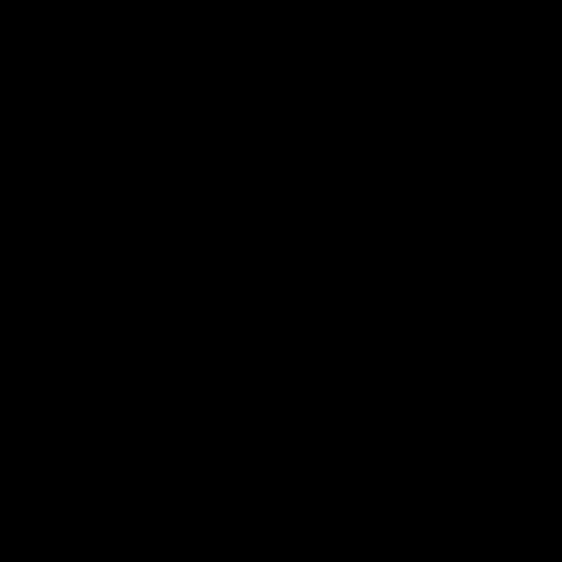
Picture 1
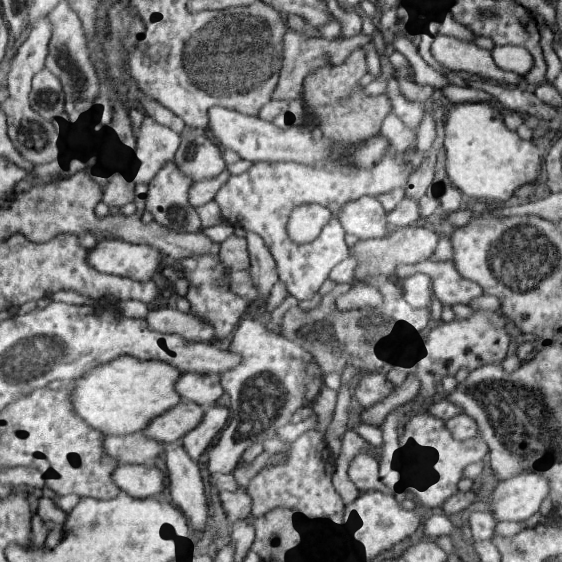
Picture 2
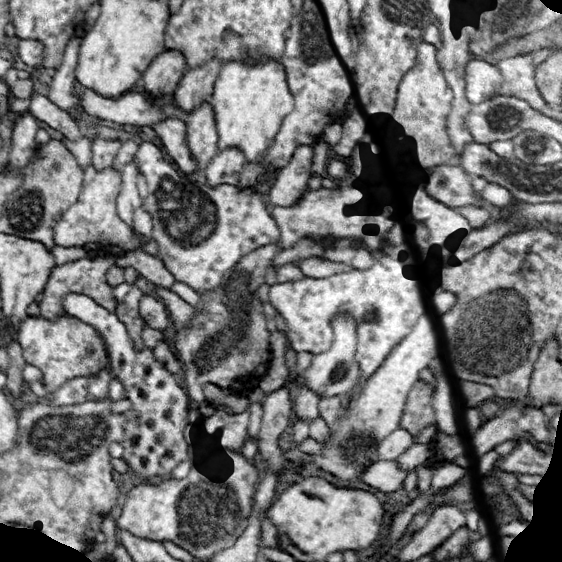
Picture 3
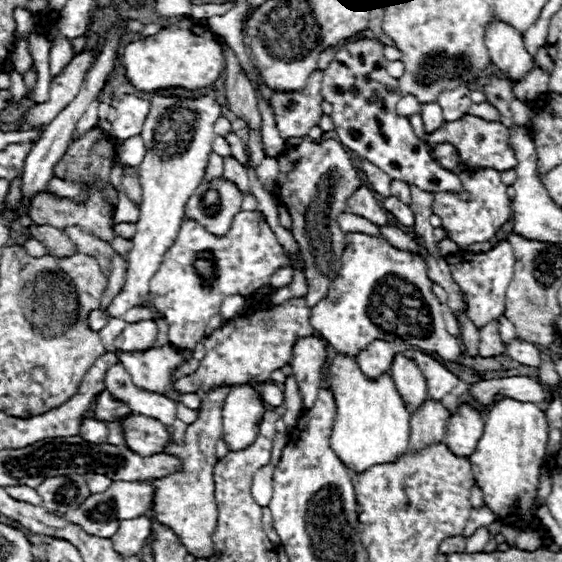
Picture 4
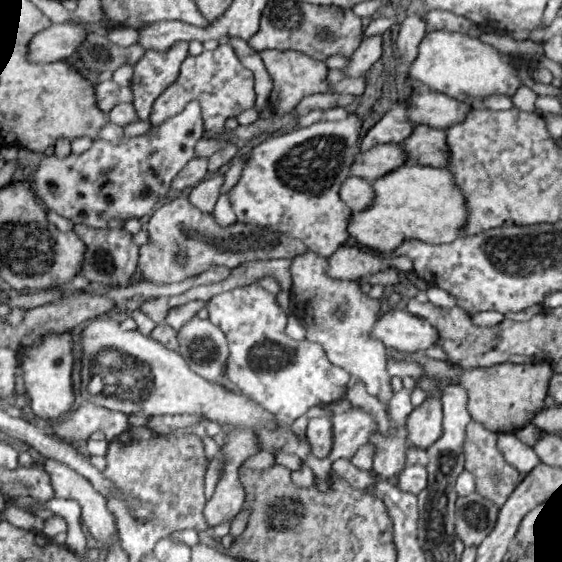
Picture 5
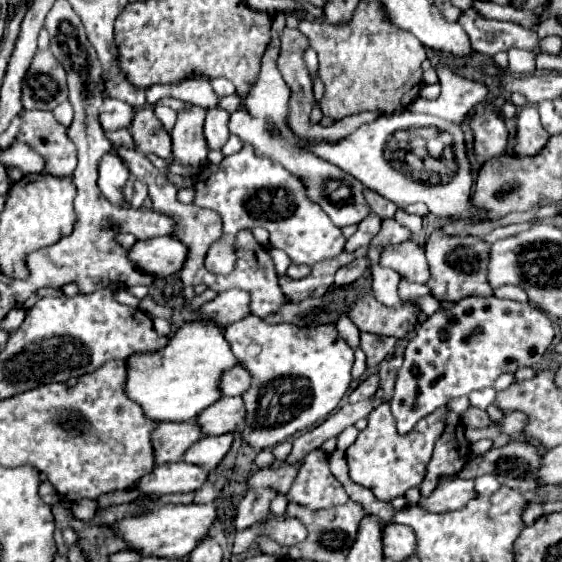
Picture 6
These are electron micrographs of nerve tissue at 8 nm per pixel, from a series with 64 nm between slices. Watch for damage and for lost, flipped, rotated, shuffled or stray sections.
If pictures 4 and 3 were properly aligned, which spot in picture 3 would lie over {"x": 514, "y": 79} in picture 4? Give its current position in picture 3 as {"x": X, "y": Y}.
{"x": 3, "y": 403}

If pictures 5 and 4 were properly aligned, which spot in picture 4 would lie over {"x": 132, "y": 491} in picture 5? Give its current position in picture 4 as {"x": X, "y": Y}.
{"x": 60, "y": 150}

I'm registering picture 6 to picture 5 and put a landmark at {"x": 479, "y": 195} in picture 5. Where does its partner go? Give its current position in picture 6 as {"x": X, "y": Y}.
{"x": 104, "y": 405}

